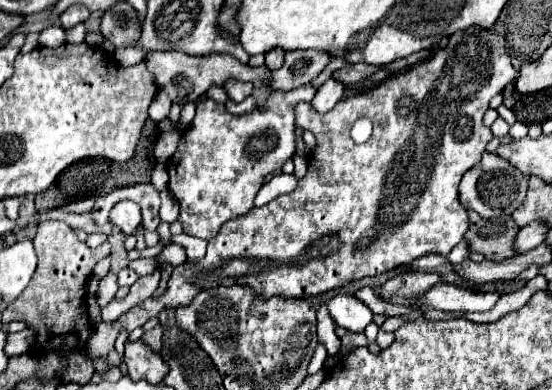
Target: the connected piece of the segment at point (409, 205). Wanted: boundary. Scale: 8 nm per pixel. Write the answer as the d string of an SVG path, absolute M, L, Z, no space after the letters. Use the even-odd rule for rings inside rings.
M469 26L467 30L455 32L445 50L437 50L429 60L387 78L373 90L345 96L327 114L319 114L307 102L301 102L295 108L297 126L317 136L317 148L311 152L309 170L299 180L299 186L291 194L271 200L267 206L249 210L243 218L225 222L219 234L209 240L203 260L173 268L167 290L161 296L147 298L113 324L97 324L87 342L87 354L91 358L107 354L121 326L135 330L163 310L187 306L207 288L245 284L261 300L273 296L317 296L351 280L407 266L427 252L449 254L463 240L471 224L465 206L459 202L459 182L467 170L481 162L481 154L493 138L491 130L483 124L483 114L489 108L489 100L503 92L515 76L517 70L505 50L505 38L493 30ZM359 118L373 122L373 134L365 144L355 144L349 136L353 122ZM233 264L241 266L241 270L235 272Z

